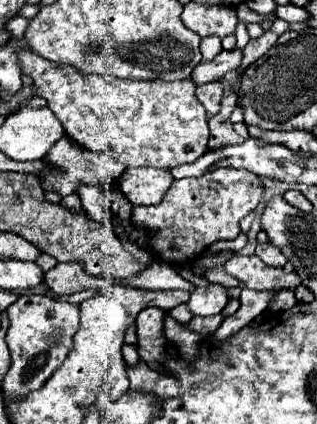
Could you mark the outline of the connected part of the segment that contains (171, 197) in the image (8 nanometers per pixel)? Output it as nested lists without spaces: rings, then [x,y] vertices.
[[[216,169],[214,173],[204,173],[196,179],[180,179],[170,185],[162,203],[150,207],[134,207],[134,221],[138,225],[150,225],[150,229],[158,229],[158,237],[154,237],[154,253],[158,253],[168,263],[188,263],[204,253],[216,241],[236,239],[240,233],[240,219],[246,217],[262,197],[262,183],[258,175],[244,169]]]

